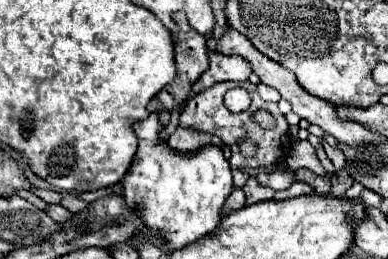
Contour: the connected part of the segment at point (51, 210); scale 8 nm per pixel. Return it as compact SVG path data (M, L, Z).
M56 204L56 206L48 206L46 212L50 214L50 218L54 218L54 220L60 222L60 224L66 224L66 222L70 222L70 220L74 218L74 214L72 214L70 210L66 210L64 206L60 206L60 204Z

